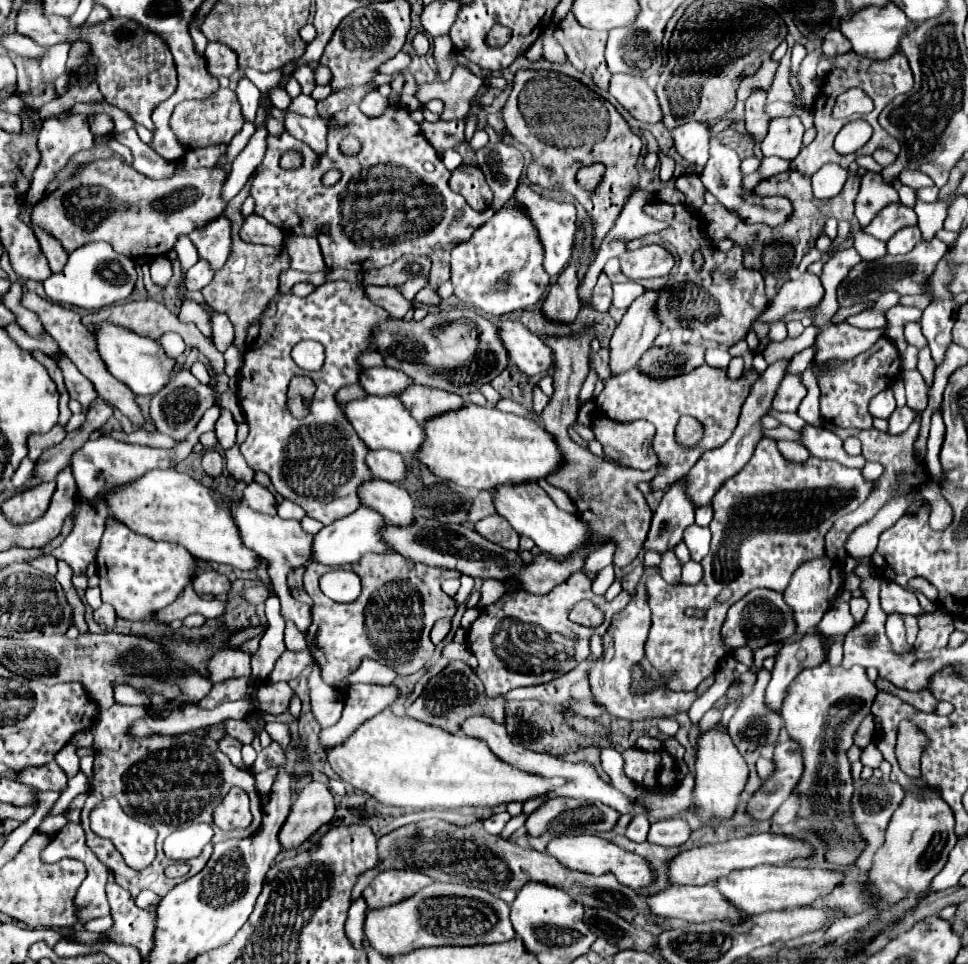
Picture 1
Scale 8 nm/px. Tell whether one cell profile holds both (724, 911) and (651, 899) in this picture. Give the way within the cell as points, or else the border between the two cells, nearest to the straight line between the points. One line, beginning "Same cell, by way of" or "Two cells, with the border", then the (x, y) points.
Same cell, by way of (688, 904)

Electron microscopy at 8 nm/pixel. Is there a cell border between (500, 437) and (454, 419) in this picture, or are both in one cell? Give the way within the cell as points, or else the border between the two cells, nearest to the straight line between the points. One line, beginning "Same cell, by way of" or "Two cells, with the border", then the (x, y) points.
Same cell, by way of (477, 423)

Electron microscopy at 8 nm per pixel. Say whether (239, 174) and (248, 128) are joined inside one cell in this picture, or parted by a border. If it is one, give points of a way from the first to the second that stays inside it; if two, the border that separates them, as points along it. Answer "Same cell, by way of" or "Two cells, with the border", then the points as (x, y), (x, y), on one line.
Two cells, with the border (229, 167), (236, 159), (236, 156), (250, 142), (250, 138), (256, 132), (256, 126)

